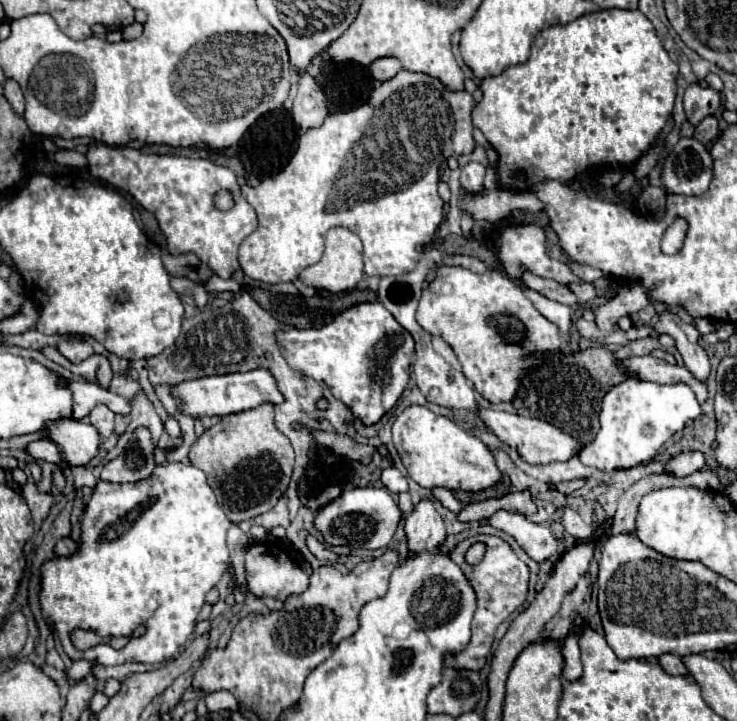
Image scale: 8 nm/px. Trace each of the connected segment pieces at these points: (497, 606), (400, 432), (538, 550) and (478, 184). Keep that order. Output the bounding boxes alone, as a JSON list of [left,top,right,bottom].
[[444,534,528,672],[392,406,502,492],[492,510,558,564],[460,162,486,192]]

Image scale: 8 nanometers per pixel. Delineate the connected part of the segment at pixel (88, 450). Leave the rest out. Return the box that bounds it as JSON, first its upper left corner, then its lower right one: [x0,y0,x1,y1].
[46,418,98,466]

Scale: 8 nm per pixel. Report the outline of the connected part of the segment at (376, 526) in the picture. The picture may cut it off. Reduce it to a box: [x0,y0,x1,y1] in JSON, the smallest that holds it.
[316,488,402,550]

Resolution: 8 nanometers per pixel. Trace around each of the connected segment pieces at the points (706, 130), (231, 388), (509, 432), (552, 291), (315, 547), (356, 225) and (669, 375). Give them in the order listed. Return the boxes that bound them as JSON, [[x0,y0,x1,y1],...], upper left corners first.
[[694,116,720,144],[172,368,282,418],[478,408,580,464],[522,274,576,306],[308,536,336,562],[240,68,474,284],[622,356,708,404]]

